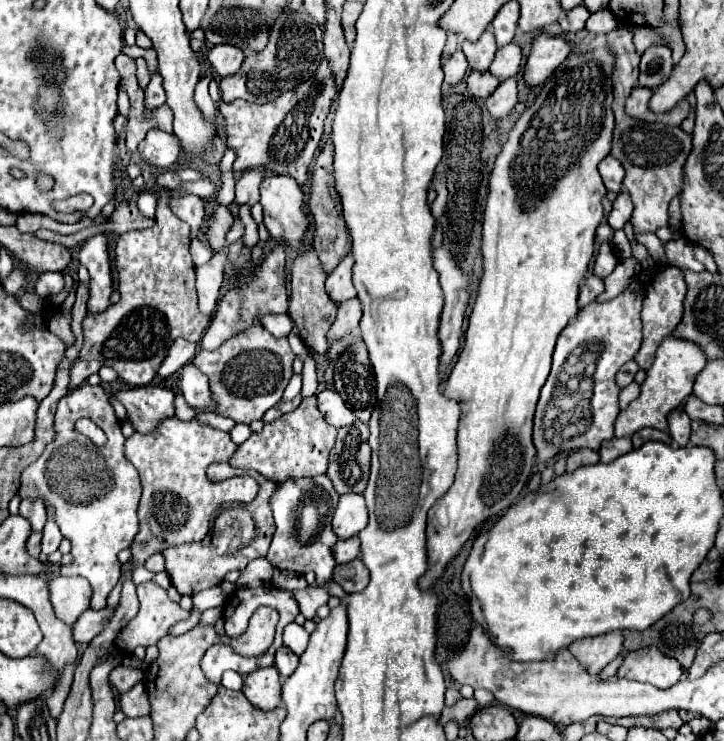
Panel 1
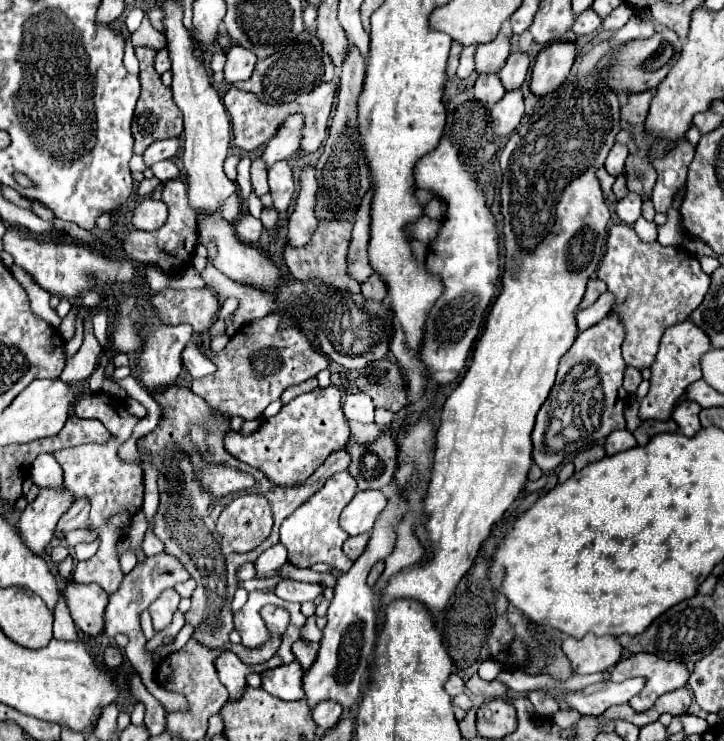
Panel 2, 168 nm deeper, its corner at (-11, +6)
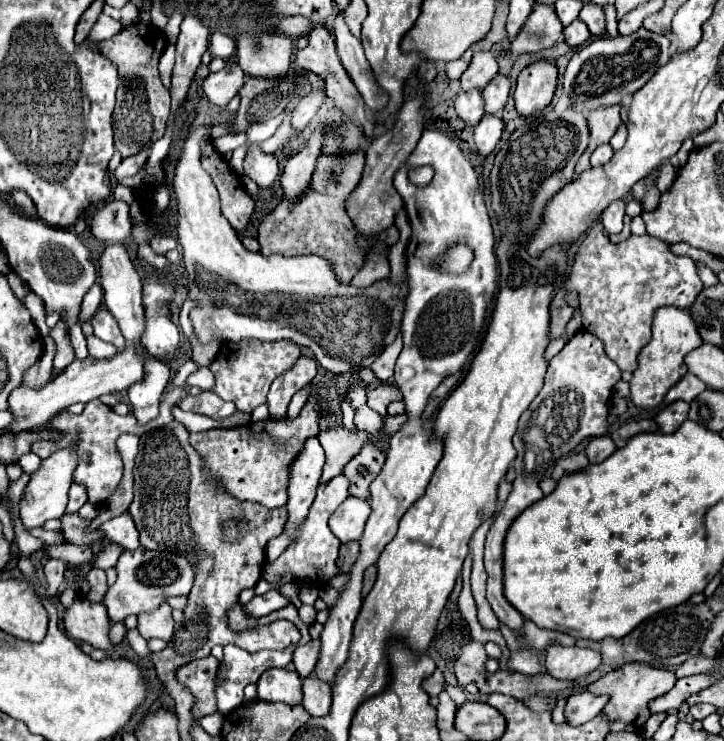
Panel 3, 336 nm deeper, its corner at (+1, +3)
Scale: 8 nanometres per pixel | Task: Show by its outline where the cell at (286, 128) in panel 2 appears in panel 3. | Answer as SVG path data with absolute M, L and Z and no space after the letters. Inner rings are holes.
M314 90L310 94L306 94L304 98L300 98L298 106L292 110L292 130L294 132L302 132L304 126L312 120L312 116L318 112L318 108L324 102L324 92L322 90Z

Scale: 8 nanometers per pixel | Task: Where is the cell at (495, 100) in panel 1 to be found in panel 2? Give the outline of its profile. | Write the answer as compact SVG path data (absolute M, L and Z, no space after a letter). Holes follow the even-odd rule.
M508 91L490 111L490 119L492 119L492 131L498 137L510 135L520 119L524 115L524 101L522 101L522 91Z

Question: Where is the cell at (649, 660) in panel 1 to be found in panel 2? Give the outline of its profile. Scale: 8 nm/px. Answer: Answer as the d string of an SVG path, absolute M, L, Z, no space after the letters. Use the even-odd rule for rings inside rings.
M636 653L628 659L622 659L612 671L612 681L616 683L630 677L646 679L642 693L630 701L634 711L646 711L656 703L660 695L684 687L688 681L688 669L678 661L664 661L652 653Z

